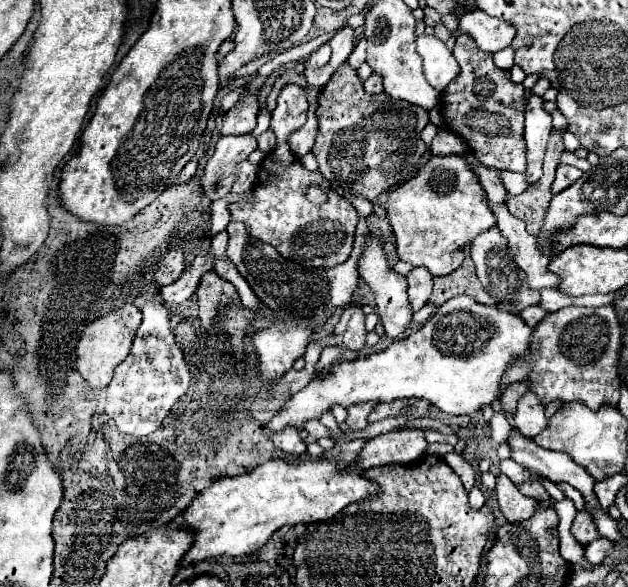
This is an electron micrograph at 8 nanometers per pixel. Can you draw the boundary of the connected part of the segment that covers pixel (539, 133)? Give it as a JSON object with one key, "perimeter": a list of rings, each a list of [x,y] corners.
{"perimeter":[[[530,95],[526,105],[526,129],[524,129],[524,139],[528,147],[528,169],[524,175],[528,183],[536,183],[542,177],[542,161],[550,131],[552,117],[542,109],[542,97]]]}

